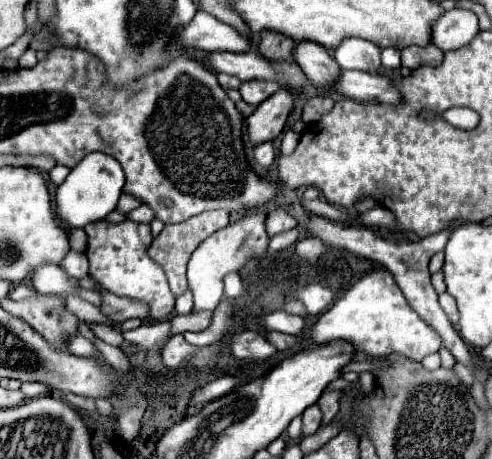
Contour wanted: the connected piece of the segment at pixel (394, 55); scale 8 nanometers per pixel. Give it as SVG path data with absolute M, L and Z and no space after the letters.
M385 48L385 50L381 52L381 64L383 64L385 68L391 68L391 70L399 68L399 66L401 66L401 64L399 64L399 50L397 50L397 48Z

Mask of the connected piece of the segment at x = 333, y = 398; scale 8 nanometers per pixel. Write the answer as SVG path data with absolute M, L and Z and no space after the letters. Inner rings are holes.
M325 390L323 396L319 398L319 406L321 406L321 412L323 412L323 422L331 422L335 418L335 414L339 412L339 398L341 396L341 390Z

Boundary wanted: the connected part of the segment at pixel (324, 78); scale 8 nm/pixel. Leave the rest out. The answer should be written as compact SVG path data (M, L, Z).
M299 42L295 48L295 62L319 90L327 90L341 74L341 68L327 50L315 42Z

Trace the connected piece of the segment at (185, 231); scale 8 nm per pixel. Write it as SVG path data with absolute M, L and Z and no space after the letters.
M209 210L209 212L203 212L203 214L197 214L197 216L181 222L181 224L169 224L169 226L163 228L163 232L157 238L153 238L147 254L153 261L165 268L171 292L175 296L181 296L187 290L187 276L185 276L187 262L189 262L189 258L191 258L197 246L205 240L205 232L217 232L217 230L225 228L229 223L230 215L227 212Z

